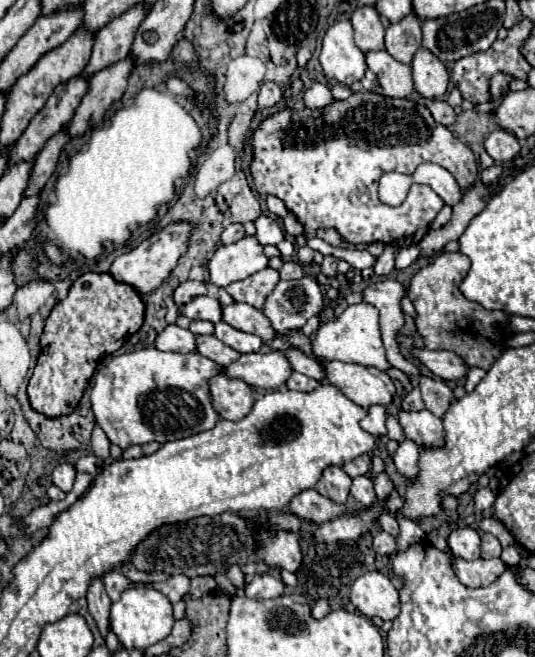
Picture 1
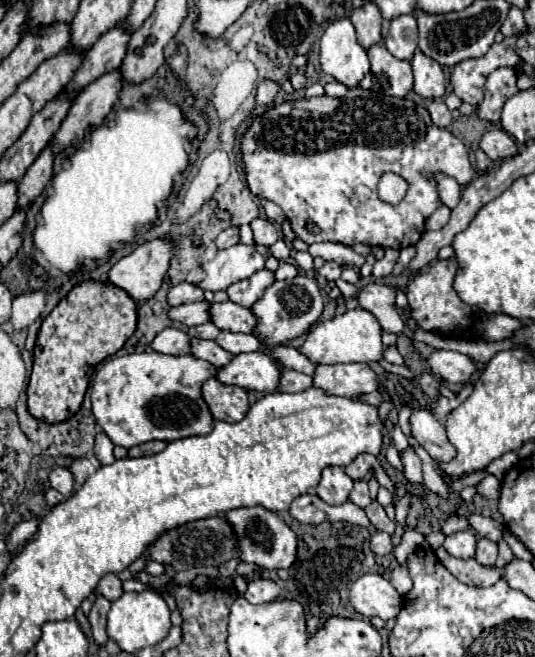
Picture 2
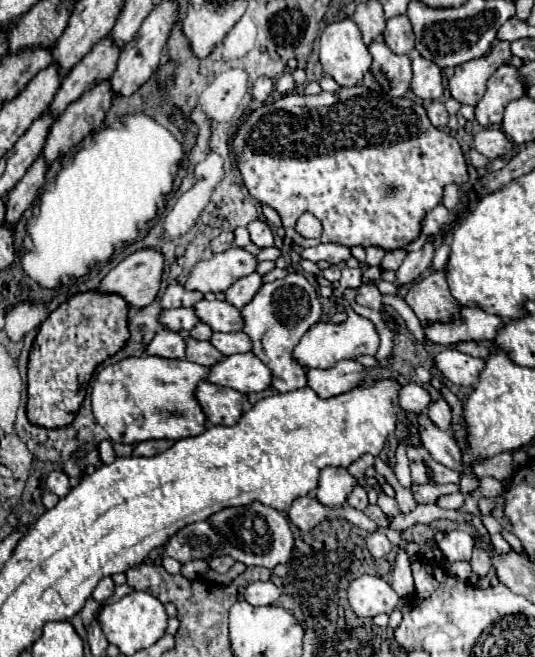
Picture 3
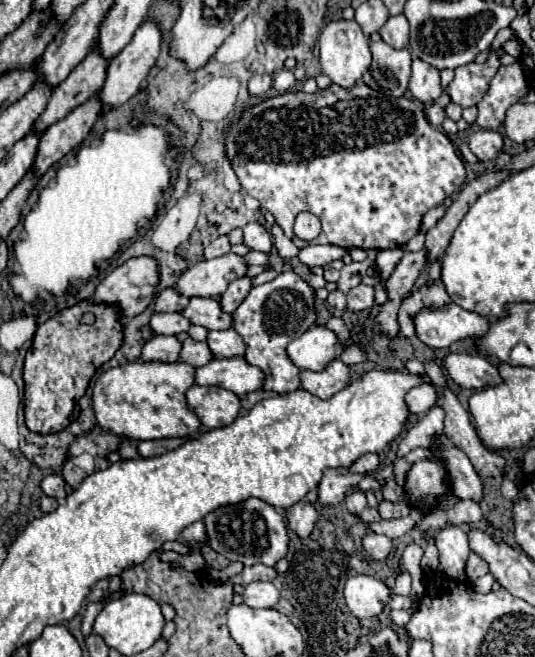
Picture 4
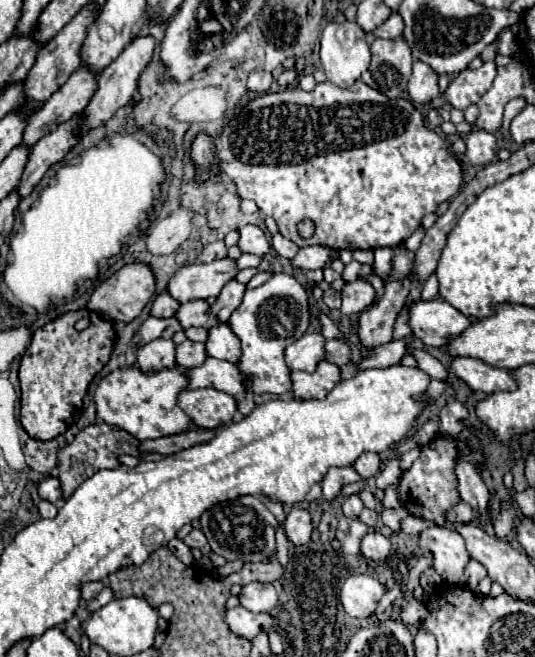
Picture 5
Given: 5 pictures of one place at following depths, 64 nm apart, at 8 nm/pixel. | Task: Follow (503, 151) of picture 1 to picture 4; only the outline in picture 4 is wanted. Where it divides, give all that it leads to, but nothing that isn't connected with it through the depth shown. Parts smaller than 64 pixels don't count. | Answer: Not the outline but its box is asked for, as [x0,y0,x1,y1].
[468,130,502,162]

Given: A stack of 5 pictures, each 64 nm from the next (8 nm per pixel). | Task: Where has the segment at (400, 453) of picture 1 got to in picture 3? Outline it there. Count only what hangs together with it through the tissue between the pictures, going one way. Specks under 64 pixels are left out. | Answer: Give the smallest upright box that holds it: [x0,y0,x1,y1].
[410,462,434,484]

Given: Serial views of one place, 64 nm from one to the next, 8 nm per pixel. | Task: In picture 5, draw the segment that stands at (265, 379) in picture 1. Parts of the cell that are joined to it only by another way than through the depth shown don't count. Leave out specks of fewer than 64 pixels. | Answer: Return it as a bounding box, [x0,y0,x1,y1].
[186,358,244,396]

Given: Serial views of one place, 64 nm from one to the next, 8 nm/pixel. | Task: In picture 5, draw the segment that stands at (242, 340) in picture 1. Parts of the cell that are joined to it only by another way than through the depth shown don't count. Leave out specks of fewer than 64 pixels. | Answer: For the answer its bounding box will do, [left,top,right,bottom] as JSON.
[206,324,240,364]

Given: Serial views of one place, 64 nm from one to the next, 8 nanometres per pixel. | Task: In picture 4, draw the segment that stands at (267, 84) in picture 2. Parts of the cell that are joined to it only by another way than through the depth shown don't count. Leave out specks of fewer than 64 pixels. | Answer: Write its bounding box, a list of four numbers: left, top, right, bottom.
[248,74,272,96]

